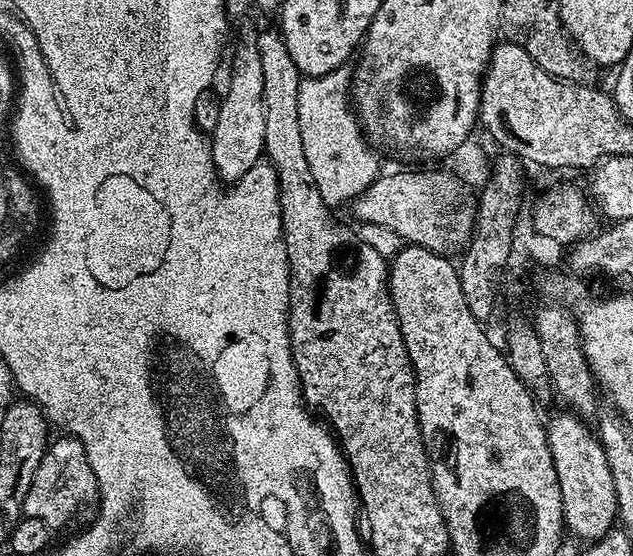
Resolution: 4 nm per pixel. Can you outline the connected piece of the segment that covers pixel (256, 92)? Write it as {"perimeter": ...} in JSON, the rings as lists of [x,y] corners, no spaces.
{"perimeter":[[[253,32],[243,35],[234,53],[230,82],[226,85],[226,94],[221,94],[218,106],[220,119],[216,119],[214,132],[208,137],[210,158],[214,161],[215,174],[223,182],[233,183],[251,169],[264,153],[264,71],[260,67],[258,38]]]}

